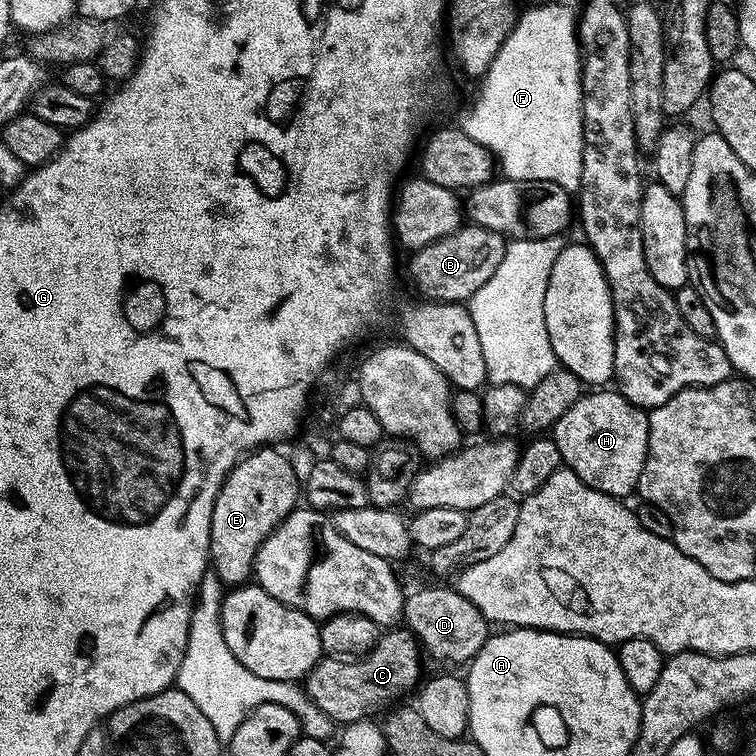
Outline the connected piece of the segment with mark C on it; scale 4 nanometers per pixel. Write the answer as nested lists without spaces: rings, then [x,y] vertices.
[[[400,630],[385,631],[377,644],[362,657],[321,658],[314,670],[310,670],[302,687],[314,702],[314,706],[318,706],[318,710],[322,710],[322,714],[326,714],[333,725],[343,726],[363,720],[383,704],[406,695],[408,691],[411,693],[421,683],[420,642],[407,630],[396,631]]]

